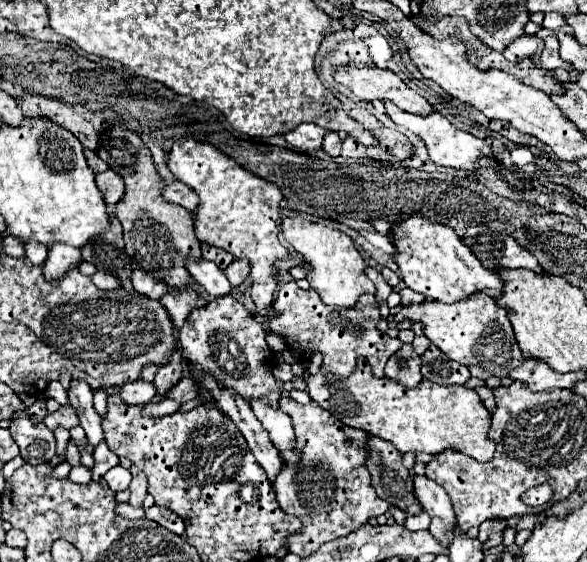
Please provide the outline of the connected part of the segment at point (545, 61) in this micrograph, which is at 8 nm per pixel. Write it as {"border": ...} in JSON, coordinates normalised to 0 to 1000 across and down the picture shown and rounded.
{"border":[[[945,62],[928,66],[928,87],[922,98],[905,101],[905,109],[922,119],[922,123],[966,123],[973,126],[973,116],[963,116],[963,109],[956,109],[952,101],[952,69]]]}

